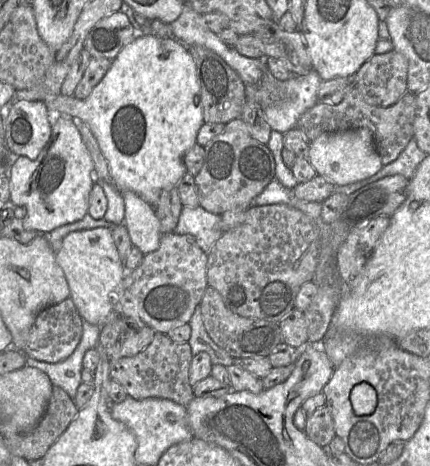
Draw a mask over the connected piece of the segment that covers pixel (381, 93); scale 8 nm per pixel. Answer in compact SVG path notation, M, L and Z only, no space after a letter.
M396 50L374 54L356 73L356 88L370 105L388 107L407 92L408 60Z

